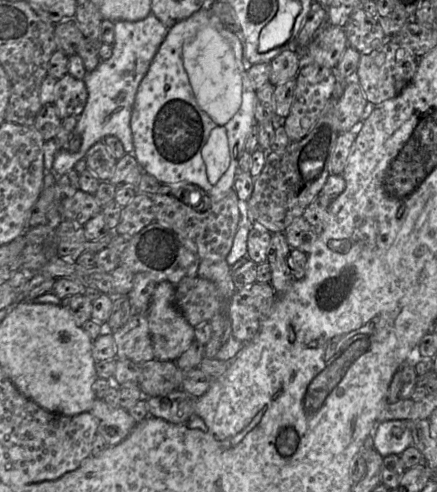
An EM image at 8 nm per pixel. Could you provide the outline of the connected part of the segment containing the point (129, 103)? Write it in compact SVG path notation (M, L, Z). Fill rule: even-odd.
M152 13L139 21L114 22L112 55L109 59L101 61L94 71L85 75L83 80L87 87L88 97L84 110L80 116L78 116L77 124L74 130L72 132L67 132L62 128L60 133L55 138L44 142L43 163L46 171L53 170L53 172L58 176L65 174L69 170L73 169L79 160L83 158L85 159L86 152L93 144L98 141L102 141L103 138L108 135L116 136L121 141L125 153L132 154L134 147L130 121L136 92L141 80L147 73L155 54L163 42L167 31L168 28L166 28L163 23ZM70 134L73 134L73 136L81 136L81 145L76 152L70 152L63 149L63 147L65 147L65 143L69 142Z

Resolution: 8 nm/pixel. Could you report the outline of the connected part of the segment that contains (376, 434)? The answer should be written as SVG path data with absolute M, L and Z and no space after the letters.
M387 420L376 423L369 436L373 437L374 450L383 458L390 454L401 455L413 446L411 420Z

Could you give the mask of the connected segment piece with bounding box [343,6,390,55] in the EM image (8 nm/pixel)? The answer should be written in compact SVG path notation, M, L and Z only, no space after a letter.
M361 6L352 12L343 28L348 46L359 51L361 55L371 53L390 40L378 18L367 15Z

